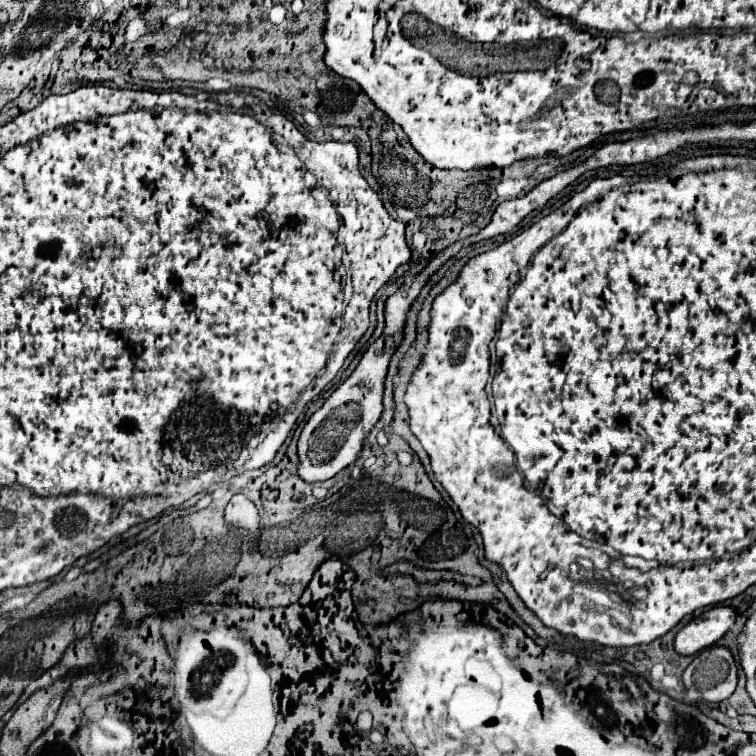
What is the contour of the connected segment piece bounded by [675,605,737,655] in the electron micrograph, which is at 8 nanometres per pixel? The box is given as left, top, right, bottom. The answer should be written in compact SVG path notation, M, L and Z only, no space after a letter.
M717 605L705 611L695 621L687 623L675 637L675 649L681 655L695 655L701 649L715 645L735 623L737 609Z

